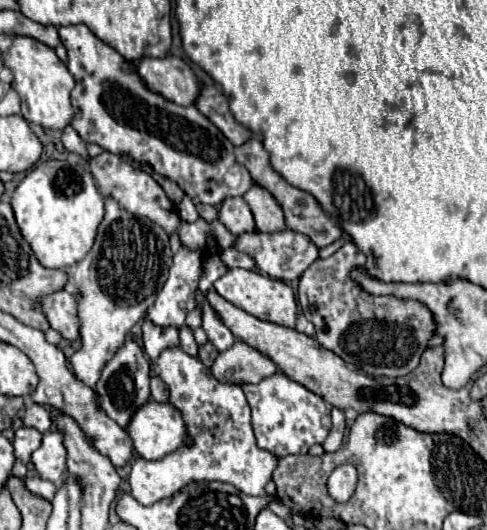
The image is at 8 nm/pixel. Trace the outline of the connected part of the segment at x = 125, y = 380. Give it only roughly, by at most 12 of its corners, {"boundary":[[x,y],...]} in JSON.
{"boundary":[[127,341],[105,365],[95,393],[127,429],[151,399],[149,359]]}

